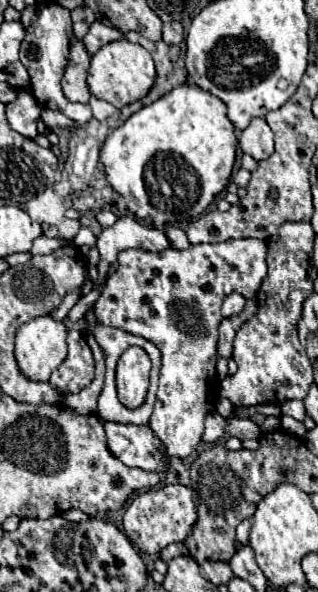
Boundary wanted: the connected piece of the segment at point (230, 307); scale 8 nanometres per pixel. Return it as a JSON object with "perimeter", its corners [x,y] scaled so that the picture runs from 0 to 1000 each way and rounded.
{"perimeter":[[[726,495],[708,502],[695,529],[701,529],[701,535],[733,535],[733,532],[752,532],[764,525],[764,519],[770,519],[770,502]]]}

